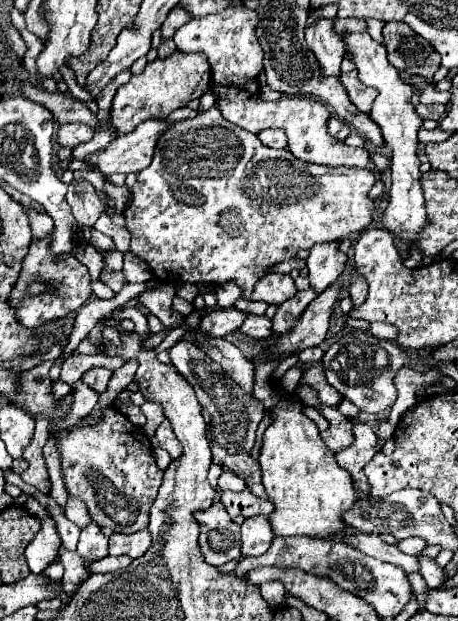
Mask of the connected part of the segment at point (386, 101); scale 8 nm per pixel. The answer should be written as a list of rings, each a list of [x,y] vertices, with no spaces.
[[[367,31],[343,35],[345,43],[345,57],[349,57],[359,73],[361,83],[367,87],[375,87],[379,95],[373,101],[371,109],[371,119],[381,127],[385,145],[393,149],[391,157],[391,171],[393,171],[393,185],[391,185],[391,199],[389,207],[383,217],[383,225],[391,229],[403,243],[407,245],[417,245],[417,237],[425,227],[425,199],[423,199],[423,189],[421,189],[421,171],[419,165],[421,161],[417,159],[417,133],[423,125],[423,119],[415,113],[415,107],[411,103],[411,87],[399,79],[399,71],[387,61],[387,51],[381,43],[373,41]]]

